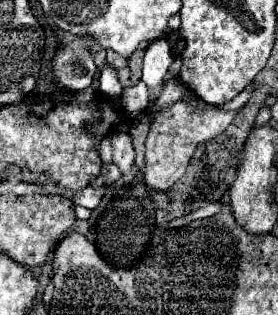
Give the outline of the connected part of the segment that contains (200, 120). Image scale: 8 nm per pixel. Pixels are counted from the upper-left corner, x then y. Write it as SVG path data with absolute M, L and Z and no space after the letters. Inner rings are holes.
M177 101L151 123L145 147L145 183L153 191L167 191L187 169L195 149L213 137L219 137L235 119L239 111L221 111L215 107L195 109L187 101Z

